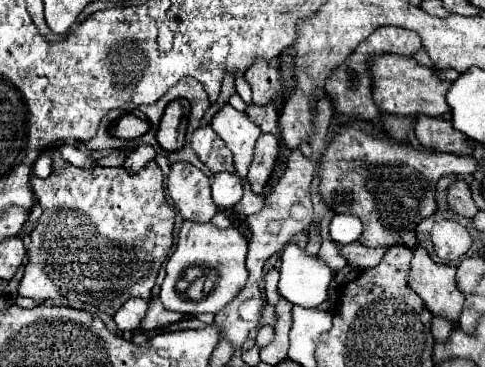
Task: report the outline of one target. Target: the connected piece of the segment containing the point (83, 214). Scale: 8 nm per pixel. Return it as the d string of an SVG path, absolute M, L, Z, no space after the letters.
M54 153L54 173L48 179L40 179L40 177L32 177L30 181L36 199L42 207L42 215L36 221L34 231L30 233L30 247L28 247L28 265L24 269L24 277L20 281L18 293L22 297L32 297L36 301L46 301L46 299L72 299L72 301L80 301L80 303L90 303L94 307L98 307L100 311L114 315L130 297L144 297L150 299L150 291L156 283L156 275L160 271L160 265L164 263L164 259L168 257L172 243L174 243L174 209L166 199L164 193L164 175L160 171L160 167L156 165L156 161L146 163L138 173L128 173L124 167L92 167L92 169L78 169L70 163L66 163L60 153Z

